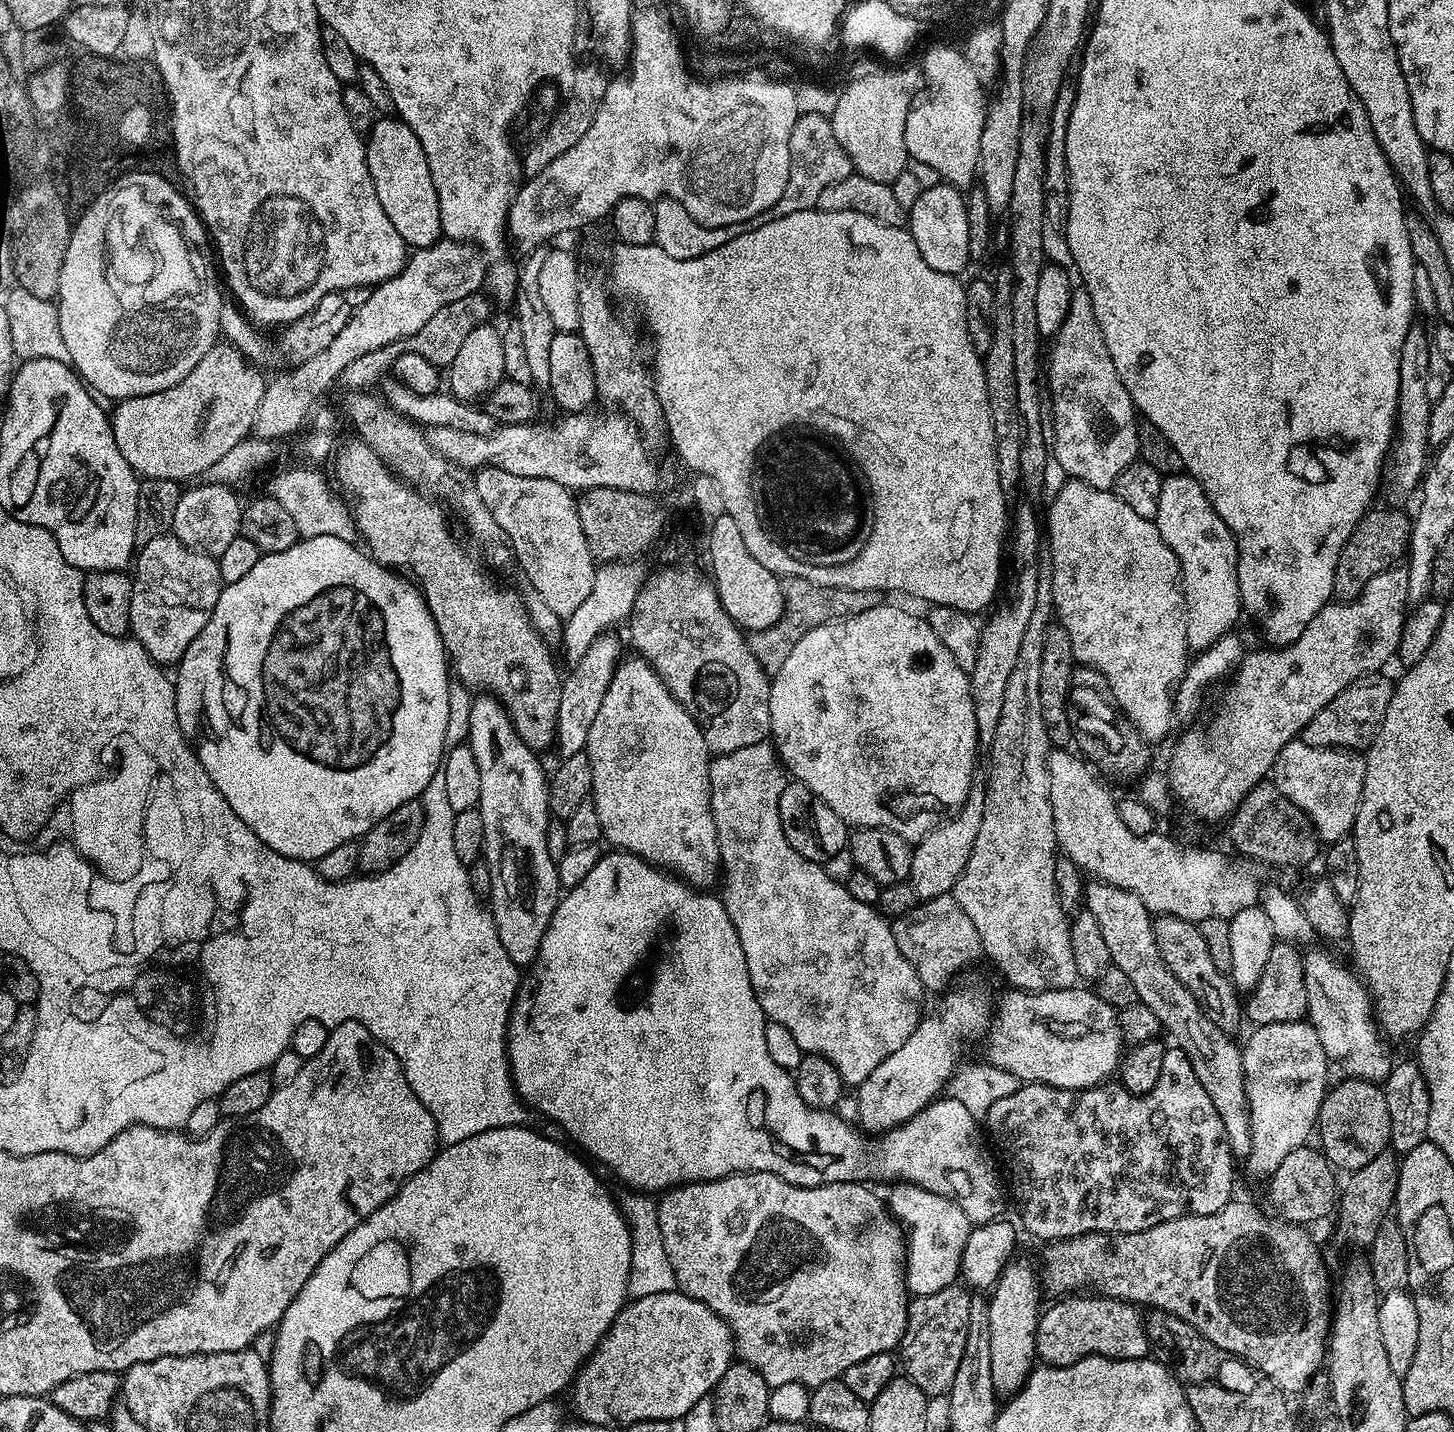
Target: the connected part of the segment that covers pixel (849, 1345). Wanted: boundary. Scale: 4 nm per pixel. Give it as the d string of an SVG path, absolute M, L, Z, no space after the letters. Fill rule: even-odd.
M737 1172L734 1176L723 1176L720 1180L703 1180L700 1184L679 1184L659 1197L658 1226L662 1230L662 1246L666 1246L666 1258L674 1270L674 1278L679 1291L690 1298L710 1306L714 1314L721 1316L732 1331L734 1352L743 1363L762 1374L769 1389L790 1383L804 1385L808 1390L822 1386L822 1382L839 1380L854 1362L871 1358L873 1354L892 1352L899 1349L900 1339L906 1330L910 1293L906 1287L906 1232L891 1215L886 1214L886 1204L871 1192L871 1187L860 1182L827 1184L803 1188L794 1186L769 1172ZM868 1228L869 1244L860 1252L860 1260L832 1256L832 1248L840 1248L847 1240L860 1236Z

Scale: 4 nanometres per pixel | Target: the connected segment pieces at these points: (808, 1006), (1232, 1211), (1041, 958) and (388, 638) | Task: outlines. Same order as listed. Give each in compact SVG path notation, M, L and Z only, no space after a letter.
M771 743L742 746L742 750L722 752L713 755L710 760L710 802L714 814L714 826L718 830L718 846L720 847L720 862L722 865L722 884L724 892L722 899L734 928L738 930L738 940L742 942L742 954L746 954L746 970L750 970L750 986L754 986L754 994L758 998L758 1006L762 1006L765 1017L771 1023L786 1026L790 1034L794 1034L794 1042L805 1054L826 1058L838 1070L844 1079L845 1085L858 1086L866 1082L878 1065L886 1062L894 1050L902 1050L902 1046L914 1034L925 1015L924 996L926 989L924 983L914 974L914 966L902 958L902 950L898 950L898 942L894 942L891 923L873 905L858 902L858 898L850 898L850 894L826 874L823 864L815 864L807 856L803 856L792 843L786 831L785 817L782 815L782 794L784 787L789 784L786 769L775 747Z
M1239 1198L1233 1199L1218 1214L1204 1214L1202 1216L1183 1216L1174 1218L1170 1222L1162 1222L1158 1226L1150 1226L1150 1230L1138 1230L1134 1234L1122 1234L1121 1232L1095 1232L1085 1236L1075 1236L1069 1240L1054 1240L1047 1245L1044 1257L1038 1263L1038 1279L1045 1293L1053 1292L1053 1297L1064 1298L1069 1294L1080 1294L1085 1290L1095 1290L1101 1296L1110 1296L1114 1300L1131 1302L1133 1305L1149 1304L1152 1310L1168 1312L1171 1316L1182 1318L1190 1326L1198 1330L1214 1346L1226 1350L1232 1356L1238 1356L1251 1368L1259 1370L1274 1386L1278 1386L1285 1394L1292 1392L1303 1393L1312 1383L1316 1372L1321 1371L1326 1360L1326 1345L1332 1327L1334 1317L1334 1304L1328 1300L1328 1272L1324 1269L1324 1260L1320 1257L1320 1248L1312 1241L1312 1236L1307 1227L1297 1226L1287 1222L1275 1222L1271 1224L1258 1209L1252 1204L1243 1204Z
M1044 546L1040 549L1038 561L1038 598L1034 598L1034 614L1030 614L1030 626L1026 626L1026 634L1022 634L1022 647L1018 650L1018 658L1014 661L1014 671L1010 673L1010 679L1006 682L1006 698L1002 700L1002 718L998 720L996 733L990 745L992 751L992 765L988 768L988 780L986 779L986 791L984 793L984 813L982 814L982 826L978 829L978 839L974 842L974 850L962 870L954 889L954 895L958 906L966 910L970 922L974 922L974 930L978 930L978 938L984 947L983 955L992 959L997 970L1009 980L1013 989L1021 992L1050 992L1066 990L1077 987L1078 977L1074 966L1074 950L1070 946L1070 916L1064 913L1060 905L1060 892L1056 889L1056 856L1058 857L1058 845L1054 834L1054 810L1050 806L1050 774L1048 773L1048 754L1050 745L1046 734L1046 721L1042 719L1042 698L1038 695L1042 687L1042 642L1044 631L1049 624L1053 623L1054 609L1052 607L1052 552Z
M306 536L297 540L294 546L290 546L290 550L263 553L260 561L246 573L246 578L238 578L238 582L224 584L221 587L218 602L210 614L210 622L206 622L202 634L198 634L198 638L194 638L194 642L190 642L186 654L181 658L174 672L178 726L189 744L196 749L196 757L202 762L206 774L210 774L210 782L214 782L214 786L218 786L222 798L226 798L226 802L230 802L230 810L234 810L234 814L238 814L238 818L242 818L242 822L246 822L246 826L250 826L250 830L254 830L254 834L258 834L258 838L262 838L262 842L266 842L266 846L270 846L270 850L274 850L286 858L294 858L305 862L319 862L322 854L330 854L330 850L342 846L342 842L359 841L370 829L378 826L378 822L382 822L382 818L394 814L394 810L398 810L398 806L402 806L411 800L420 800L423 797L426 786L430 786L430 778L434 778L434 774L441 771L442 761L445 758L443 739L445 737L446 722L449 717L449 691L447 684L450 679L450 665L444 650L444 643L438 634L438 626L434 622L434 618L430 614L423 596L420 594L419 587L411 579L405 578L400 574L393 574L385 565L373 560L363 547L360 547L360 549L355 548L356 546L353 541L343 540L342 538Z

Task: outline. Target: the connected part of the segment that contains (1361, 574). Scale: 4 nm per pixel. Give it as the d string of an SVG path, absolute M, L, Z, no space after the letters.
M1376 506L1365 512L1364 519L1350 534L1346 546L1342 546L1342 554L1338 554L1338 566L1334 566L1332 587L1332 595L1337 601L1356 600L1358 594L1362 594L1366 582L1374 578L1374 574L1382 574L1382 570L1393 567L1397 562L1405 559L1409 551L1413 521L1396 509L1399 507L1388 507L1392 508Z

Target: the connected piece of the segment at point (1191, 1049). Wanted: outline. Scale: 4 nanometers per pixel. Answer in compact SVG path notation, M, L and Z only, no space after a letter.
M1093 879L1092 885L1084 892L1086 910L1094 914L1098 921L1098 926L1102 926L1102 938L1106 942L1106 950L1110 950L1112 967L1122 970L1130 978L1136 991L1136 998L1154 1013L1154 1018L1158 1018L1161 1029L1165 1033L1169 1032L1173 1036L1175 1047L1181 1048L1188 1056L1190 1066L1196 1075L1196 1081L1200 1083L1200 1091L1214 1102L1214 1110L1218 1110L1218 1118L1222 1118L1222 1126L1226 1130L1228 1144L1232 1147L1233 1157L1247 1158L1250 1154L1250 1114L1248 1113L1248 1099L1246 1098L1246 1086L1244 1085L1244 1054L1239 1043L1232 1041L1233 1037L1222 1031L1198 1006L1194 994L1170 974L1170 966L1162 962L1162 954L1158 954L1158 942L1154 942L1154 930L1152 922L1153 913L1149 912L1142 898L1130 890L1122 890L1113 884L1107 884L1104 880Z

